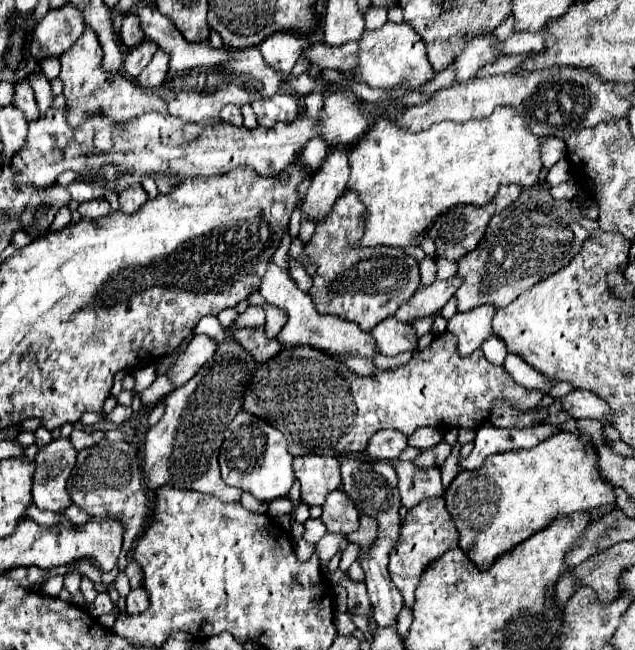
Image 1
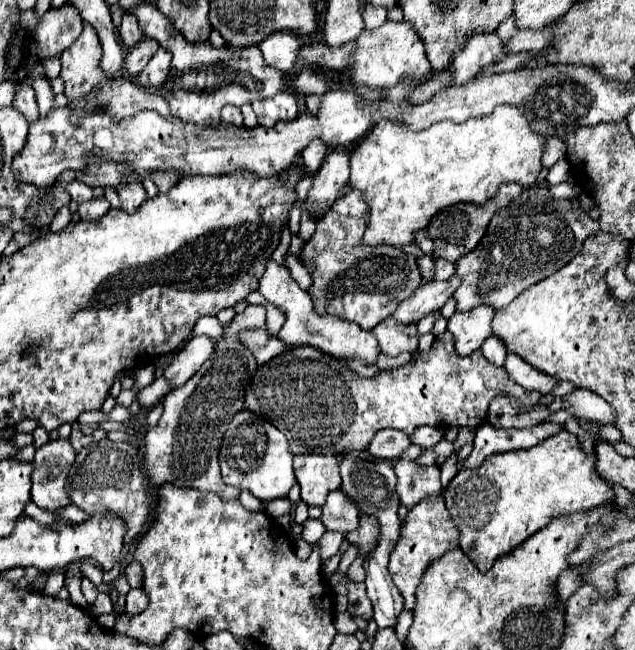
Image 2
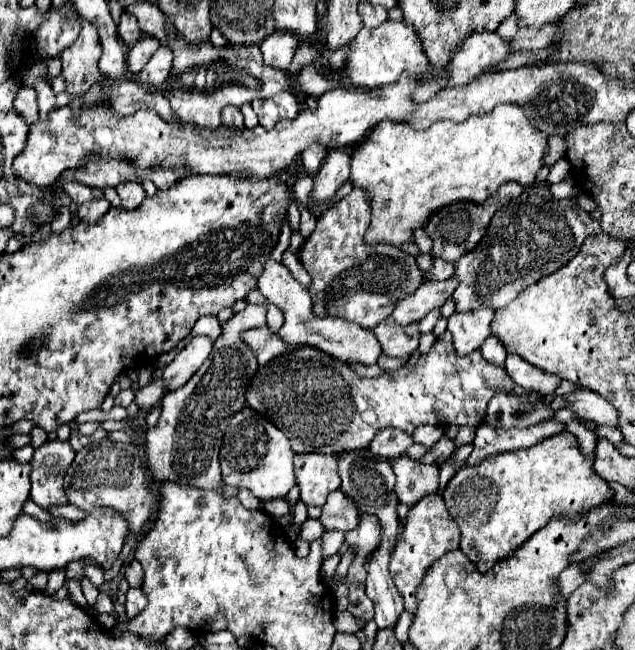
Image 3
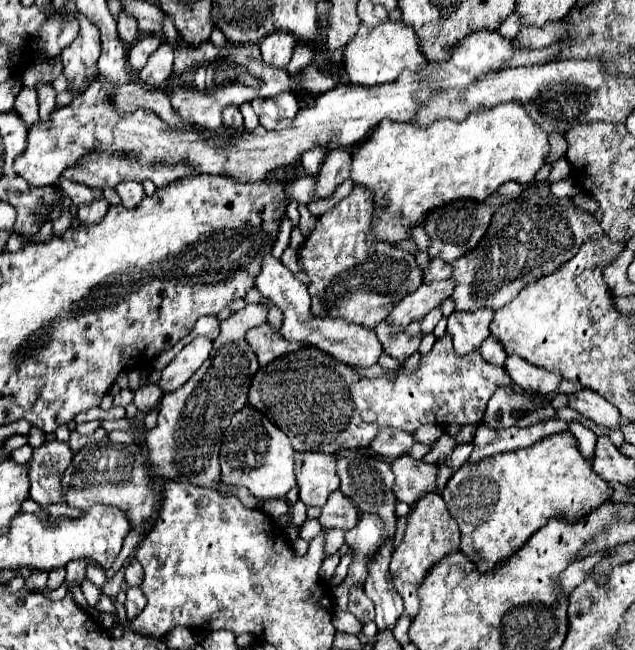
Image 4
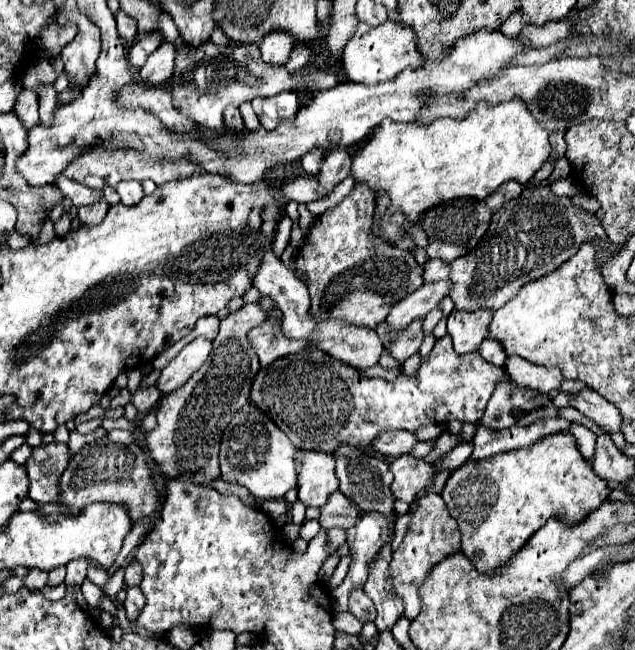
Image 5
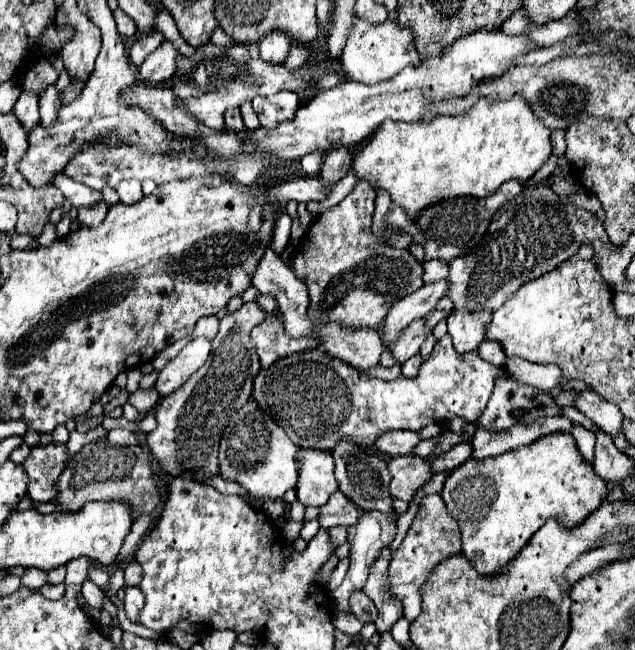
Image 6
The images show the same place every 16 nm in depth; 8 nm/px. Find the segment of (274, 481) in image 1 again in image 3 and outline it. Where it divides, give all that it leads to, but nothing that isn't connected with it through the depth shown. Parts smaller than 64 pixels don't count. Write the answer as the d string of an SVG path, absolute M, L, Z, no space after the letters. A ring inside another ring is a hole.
M244 408L232 418L224 434L224 444L220 452L222 480L228 486L248 488L262 502L284 498L288 490L296 484L292 458L294 454L290 450L288 438L264 416L252 412L250 408Z

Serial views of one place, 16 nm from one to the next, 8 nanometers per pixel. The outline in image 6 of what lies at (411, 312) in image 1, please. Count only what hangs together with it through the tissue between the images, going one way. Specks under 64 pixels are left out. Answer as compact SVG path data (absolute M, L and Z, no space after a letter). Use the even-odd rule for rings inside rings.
M448 280L424 284L420 290L412 292L412 296L406 296L404 300L396 302L392 306L392 312L384 318L384 338L388 344L394 344L402 330L416 318L424 318L430 310L436 308L438 300L446 296L448 292Z

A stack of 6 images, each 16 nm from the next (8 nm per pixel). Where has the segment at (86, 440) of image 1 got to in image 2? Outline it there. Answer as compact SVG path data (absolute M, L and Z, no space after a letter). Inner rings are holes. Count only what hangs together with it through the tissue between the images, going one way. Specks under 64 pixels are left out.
M74 428L72 434L70 434L70 442L72 442L74 450L78 452L78 450L82 450L82 448L86 448L86 446L90 446L90 444L102 440L104 436L106 436L104 430L96 430L94 434L84 434L84 432L80 432L78 428Z

